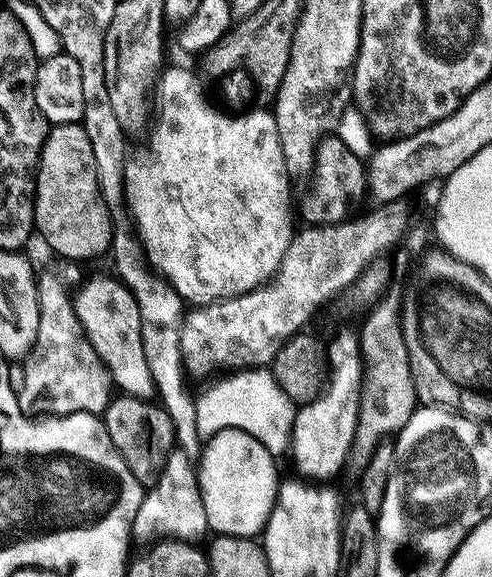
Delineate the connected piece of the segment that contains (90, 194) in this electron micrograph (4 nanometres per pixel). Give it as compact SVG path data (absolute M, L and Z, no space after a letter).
M77 122L50 128L34 184L34 225L62 258L98 258L111 249L114 222L101 195L88 132Z

